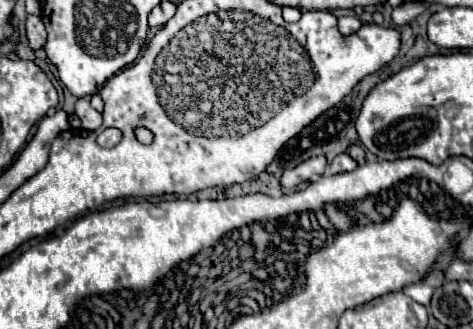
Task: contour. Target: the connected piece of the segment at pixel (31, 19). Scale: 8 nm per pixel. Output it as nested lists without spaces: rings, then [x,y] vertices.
[[[27,16],[27,20],[25,20],[25,32],[27,32],[29,46],[33,50],[43,48],[45,38],[47,38],[47,32],[45,32],[45,26],[43,26],[43,22],[41,22],[39,16]]]

